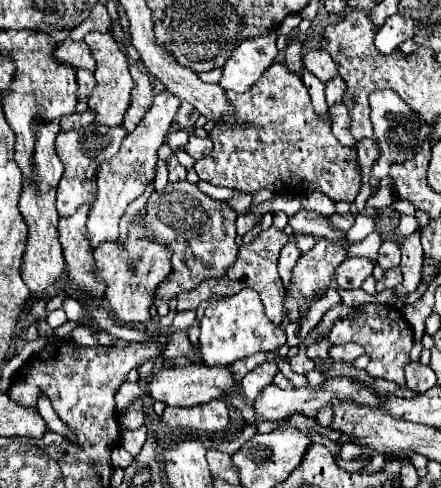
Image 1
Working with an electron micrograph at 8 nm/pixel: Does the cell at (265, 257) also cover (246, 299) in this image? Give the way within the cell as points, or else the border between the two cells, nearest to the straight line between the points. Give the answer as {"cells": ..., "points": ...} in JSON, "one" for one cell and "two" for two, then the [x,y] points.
{"cells":"two","points":[[238,292],[240,292],[240,290],[243,290],[244,288],[253,288],[264,299],[266,316],[268,316],[268,318],[272,322],[283,323]]}

